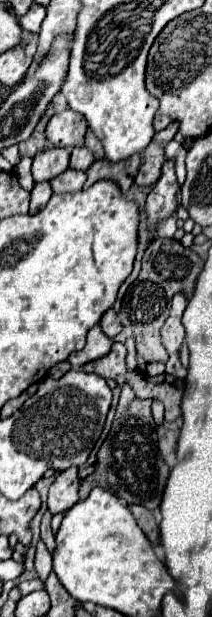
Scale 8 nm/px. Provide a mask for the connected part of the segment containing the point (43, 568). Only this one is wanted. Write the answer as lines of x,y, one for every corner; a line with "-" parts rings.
37,542
35,552
35,570
38,577
45,582
47,574
52,570
52,555
47,554
47,548
43,542

